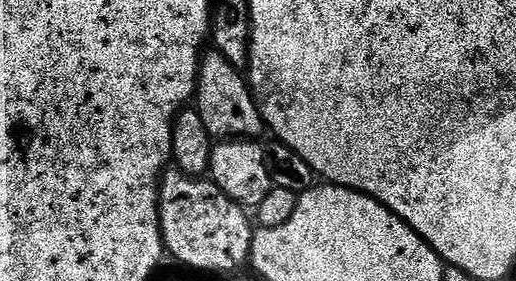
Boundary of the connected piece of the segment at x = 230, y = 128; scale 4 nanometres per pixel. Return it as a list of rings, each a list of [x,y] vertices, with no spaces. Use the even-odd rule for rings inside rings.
[[[206,53],[199,62],[197,75],[197,93],[195,109],[203,116],[203,124],[207,124],[207,132],[215,140],[232,140],[235,138],[260,139],[266,133],[265,121],[253,99],[246,75],[236,70],[222,54]]]

